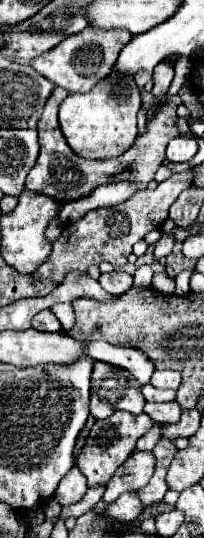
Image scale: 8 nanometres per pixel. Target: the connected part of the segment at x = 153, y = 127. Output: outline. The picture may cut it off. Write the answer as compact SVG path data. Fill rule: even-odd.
M55 88L51 92L51 98L45 104L43 116L41 116L41 120L37 124L41 152L39 152L37 164L27 174L25 188L33 190L33 192L47 194L47 196L51 196L51 198L55 198L57 202L63 202L63 204L79 200L83 196L89 196L97 186L107 184L107 182L129 180L129 182L135 182L139 186L139 190L145 190L145 186L153 180L153 174L157 172L157 168L165 160L165 148L167 148L169 140L175 138L175 136L181 136L181 132L175 128L175 118L177 118L175 108L181 104L179 96L173 96L161 108L161 112L147 124L145 134L139 140L135 140L135 144L127 152L123 152L119 158L113 158L113 160L87 160L87 158L81 158L75 152L71 152L71 148L67 146L67 142L65 142L65 138L61 134L59 122L57 122L59 104L67 98L67 94L69 92L63 90L63 88Z

